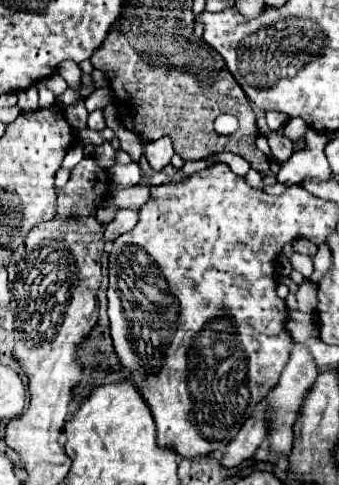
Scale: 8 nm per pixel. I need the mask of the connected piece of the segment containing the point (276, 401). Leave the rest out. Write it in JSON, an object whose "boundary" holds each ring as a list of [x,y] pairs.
{"boundary":[[[298,344],[298,346],[292,350],[290,362],[288,362],[288,366],[284,368],[284,372],[282,372],[276,388],[274,388],[272,394],[268,396],[268,408],[270,408],[270,420],[272,420],[272,424],[270,424],[270,430],[272,430],[270,448],[272,448],[272,452],[288,456],[288,452],[290,452],[290,448],[292,448],[292,438],[294,438],[294,436],[292,436],[292,424],[296,422],[298,410],[300,410],[300,406],[302,406],[302,400],[304,400],[306,392],[310,390],[310,386],[314,384],[314,380],[316,380],[316,364],[314,364],[312,356],[308,354],[308,350]]]}

